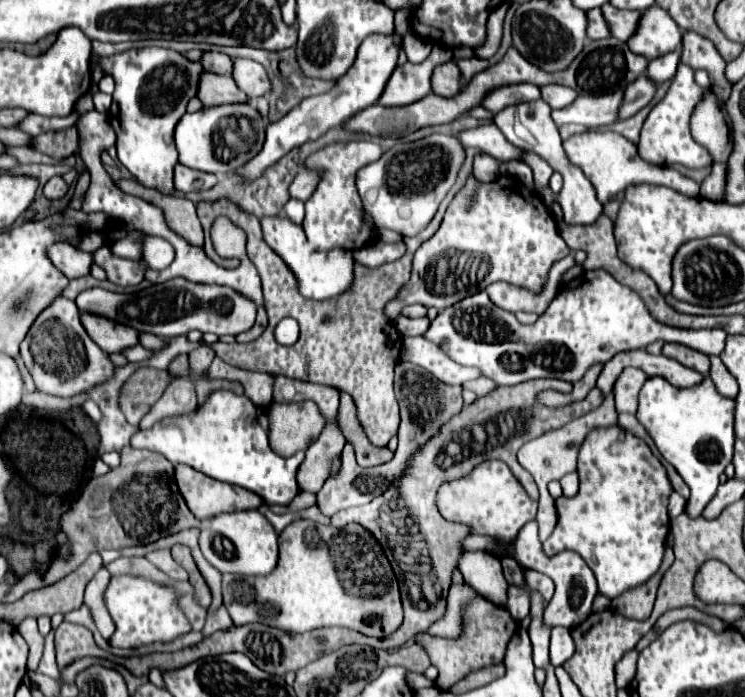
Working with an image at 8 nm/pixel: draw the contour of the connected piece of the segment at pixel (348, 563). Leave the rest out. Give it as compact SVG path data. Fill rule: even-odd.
M295 520L279 534L279 560L269 576L233 576L223 574L223 604L233 624L261 622L285 632L309 632L321 626L343 626L365 636L385 638L403 622L399 584L377 540L359 524L349 524L343 530L323 526L311 520Z

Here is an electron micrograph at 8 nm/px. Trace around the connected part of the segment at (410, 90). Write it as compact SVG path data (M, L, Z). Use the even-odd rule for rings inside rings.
M433 44L433 50L425 62L421 64L405 62L393 70L389 84L385 84L385 92L377 102L381 106L405 106L413 104L415 100L421 100L431 92L433 68L447 60L451 60L451 50L437 48L437 44Z

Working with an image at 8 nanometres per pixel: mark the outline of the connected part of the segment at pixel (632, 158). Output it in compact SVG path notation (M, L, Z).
M587 130L583 134L573 134L567 140L563 140L563 148L573 164L577 164L587 180L593 184L597 192L597 200L605 204L611 196L623 192L631 184L654 184L667 186L671 190L677 190L685 196L699 196L699 184L691 178L685 178L675 168L667 166L653 166L639 158L637 146L629 142L625 136L617 132L599 132L599 130Z

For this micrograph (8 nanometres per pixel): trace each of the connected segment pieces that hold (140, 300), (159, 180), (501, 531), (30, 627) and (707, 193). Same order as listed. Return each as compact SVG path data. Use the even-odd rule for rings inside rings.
M173 278L163 284L153 284L137 294L115 294L103 288L89 288L77 296L77 308L81 312L99 314L111 318L119 324L131 326L139 332L151 332L159 338L173 338L187 334L189 330L221 334L239 334L253 326L255 322L255 304L235 292L229 286L213 284L193 284L185 278Z
M133 48L113 56L97 56L97 62L115 80L109 124L115 130L119 162L143 186L171 194L173 168L177 164L175 124L185 114L189 98L197 94L201 64L189 62L183 54L167 48Z
M485 460L469 476L441 484L437 490L437 508L445 520L465 524L471 528L471 534L491 536L501 544L515 540L517 532L537 514L537 502L529 500L521 482L499 460Z
M25 618L21 624L17 624L17 630L29 644L29 660L27 660L27 669L35 670L39 666L39 660L43 656L43 636L37 630L37 620L35 618Z
M713 164L709 176L701 182L701 196L707 200L715 200L715 202L723 200L725 174L727 174L725 164Z

